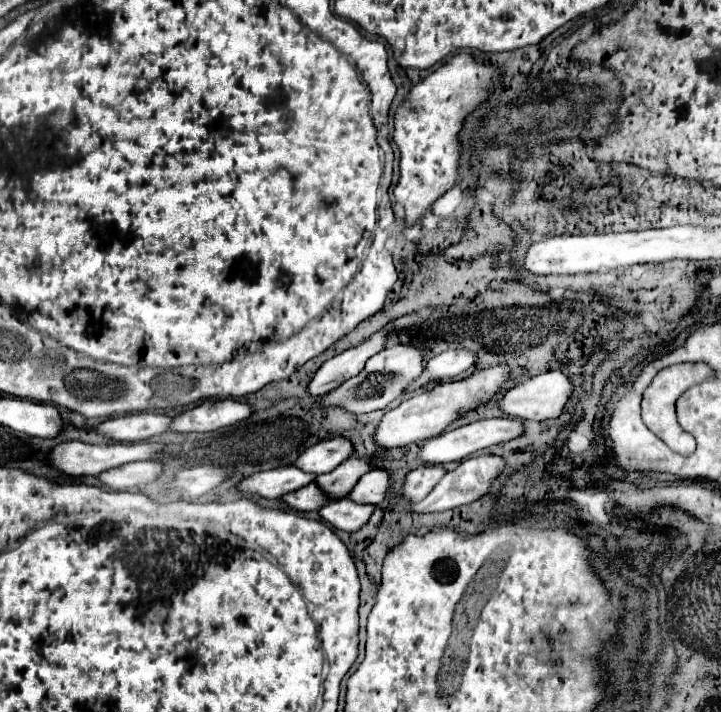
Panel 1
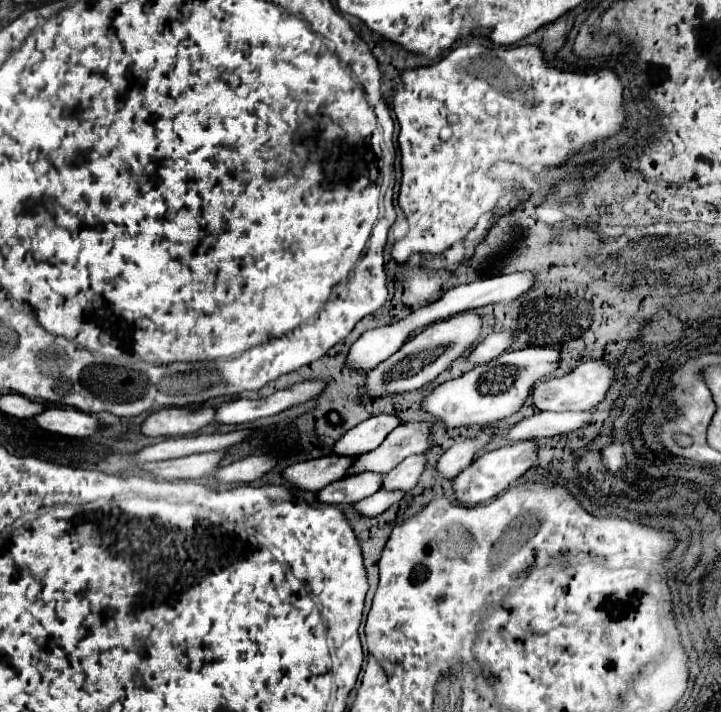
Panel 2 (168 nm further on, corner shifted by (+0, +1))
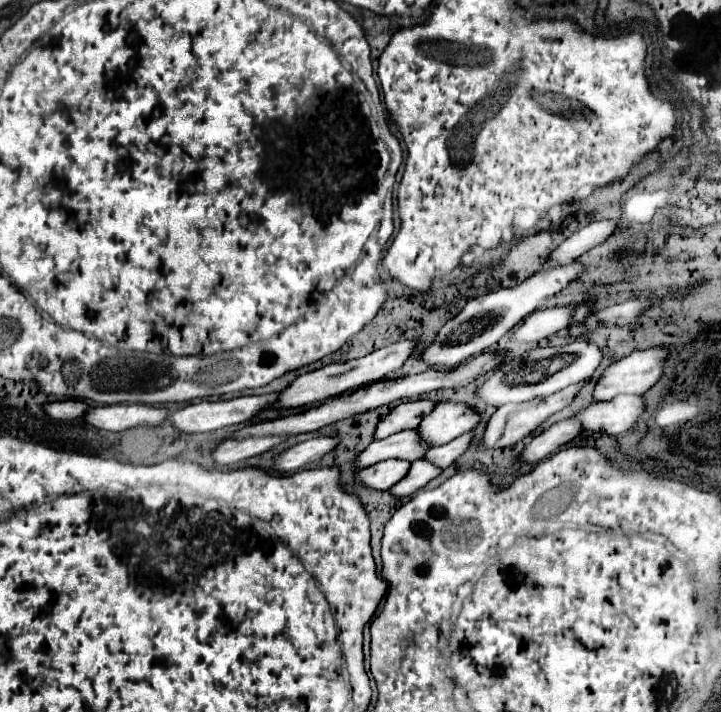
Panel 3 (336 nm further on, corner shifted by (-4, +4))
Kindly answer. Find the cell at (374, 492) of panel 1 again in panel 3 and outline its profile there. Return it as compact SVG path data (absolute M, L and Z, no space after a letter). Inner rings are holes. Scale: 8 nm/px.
M466 433L466 435L456 437L454 441L450 441L450 443L446 443L446 445L432 447L432 449L426 453L426 459L434 461L434 465L446 469L446 467L450 467L450 465L470 447L472 439L474 439L474 433Z

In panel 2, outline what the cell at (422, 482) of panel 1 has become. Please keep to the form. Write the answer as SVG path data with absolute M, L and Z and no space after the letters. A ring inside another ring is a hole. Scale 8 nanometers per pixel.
M484 430L476 440L464 440L454 444L450 450L446 450L440 460L436 462L436 472L438 476L444 476L446 480L452 480L456 474L464 470L466 464L472 462L474 454L484 448L492 438L492 430Z

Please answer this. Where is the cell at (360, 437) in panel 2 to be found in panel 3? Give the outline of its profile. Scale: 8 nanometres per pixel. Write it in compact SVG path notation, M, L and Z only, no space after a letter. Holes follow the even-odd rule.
M416 399L416 401L404 401L390 409L390 415L378 423L376 439L384 439L388 435L394 435L404 429L414 429L422 421L424 415L428 415L436 407L434 401L428 399Z

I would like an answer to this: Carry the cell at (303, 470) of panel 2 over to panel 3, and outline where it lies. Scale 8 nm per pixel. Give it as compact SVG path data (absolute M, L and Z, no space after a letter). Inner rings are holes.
M406 429L368 445L368 449L362 451L362 455L356 459L356 467L364 469L392 457L416 461L416 459L422 459L422 455L426 455L428 449L430 445L422 439L422 435L416 429Z

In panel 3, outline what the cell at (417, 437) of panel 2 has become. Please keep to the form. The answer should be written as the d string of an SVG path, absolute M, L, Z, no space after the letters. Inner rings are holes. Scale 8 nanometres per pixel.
M440 403L426 419L422 419L418 429L422 431L422 437L430 439L430 445L436 447L472 431L480 419L480 413L466 403Z

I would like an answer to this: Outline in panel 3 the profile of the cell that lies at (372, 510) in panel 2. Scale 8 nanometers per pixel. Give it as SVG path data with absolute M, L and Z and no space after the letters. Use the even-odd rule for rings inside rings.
M418 459L412 463L406 479L402 479L402 483L398 483L398 487L392 487L390 491L394 491L394 495L398 495L398 499L408 497L408 495L416 493L418 489L422 489L426 483L430 483L440 473L442 473L442 469L436 467L432 461Z

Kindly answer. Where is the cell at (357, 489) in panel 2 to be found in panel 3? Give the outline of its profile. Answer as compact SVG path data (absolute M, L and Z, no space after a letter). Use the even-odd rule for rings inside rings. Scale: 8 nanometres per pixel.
M386 459L374 463L374 467L366 467L358 473L358 481L368 487L376 487L378 491L388 491L392 485L402 481L410 469L408 461L402 459Z

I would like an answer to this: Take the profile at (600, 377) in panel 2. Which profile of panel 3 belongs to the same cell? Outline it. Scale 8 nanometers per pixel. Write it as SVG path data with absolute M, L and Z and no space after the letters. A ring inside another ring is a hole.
M650 347L644 351L634 351L628 357L612 363L594 389L594 399L610 401L616 395L644 395L654 387L662 373L668 357L668 347Z

